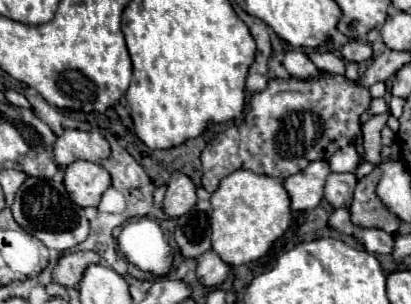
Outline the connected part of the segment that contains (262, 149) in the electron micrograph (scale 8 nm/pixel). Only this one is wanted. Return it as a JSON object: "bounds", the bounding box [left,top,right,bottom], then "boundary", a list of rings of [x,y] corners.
{"bounds":[202,72,370,192],"boundary":[[[322,72],[310,80],[268,80],[268,86],[250,98],[244,122],[216,134],[202,150],[202,186],[214,192],[224,176],[240,168],[284,180],[314,160],[328,160],[338,148],[356,142],[362,130],[360,114],[370,106],[370,100],[368,88],[340,74]]]}

